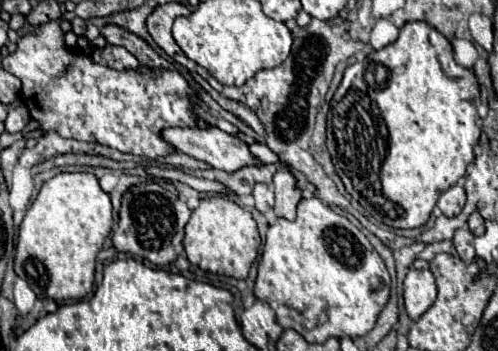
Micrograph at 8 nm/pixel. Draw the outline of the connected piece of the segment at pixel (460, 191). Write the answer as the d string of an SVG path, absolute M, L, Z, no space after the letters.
M460 185L450 187L450 189L444 191L444 193L440 195L440 199L438 199L438 207L440 207L442 213L448 215L448 217L460 215L464 203L466 203L466 191L464 191L464 187L460 187Z

